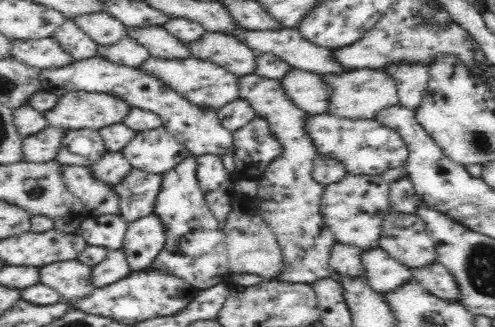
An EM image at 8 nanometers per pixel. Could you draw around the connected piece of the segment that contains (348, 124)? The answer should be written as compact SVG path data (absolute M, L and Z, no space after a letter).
M307 114L304 127L316 154L322 158L332 158L343 164L347 175L376 176L391 168L402 168L407 162L408 151L400 136L394 129L374 120L350 120L324 114Z

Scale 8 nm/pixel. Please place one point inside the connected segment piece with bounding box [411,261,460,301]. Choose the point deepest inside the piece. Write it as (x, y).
(435, 278)

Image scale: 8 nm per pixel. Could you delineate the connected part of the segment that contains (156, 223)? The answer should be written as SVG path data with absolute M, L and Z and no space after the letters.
M154 213L129 223L122 251L126 253L130 274L147 269L164 248L164 230L162 222Z

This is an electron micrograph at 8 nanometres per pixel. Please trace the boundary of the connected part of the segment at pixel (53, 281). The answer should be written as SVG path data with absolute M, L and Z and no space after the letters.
M54 262L50 266L40 268L40 282L54 288L62 298L85 298L94 292L90 281L92 268L78 262Z

